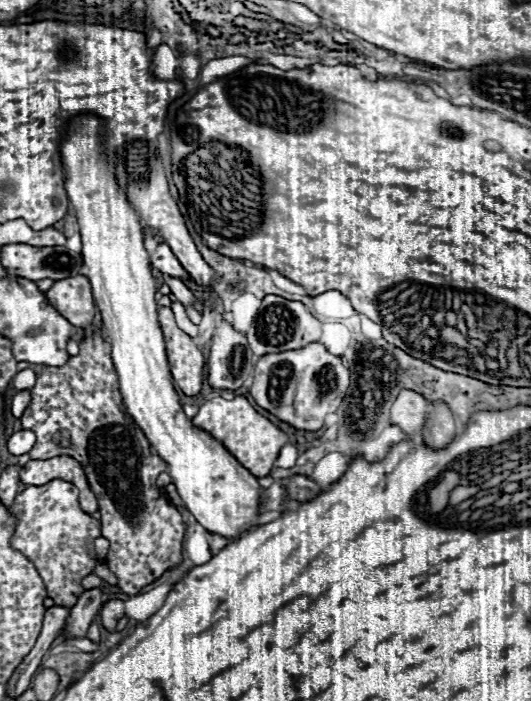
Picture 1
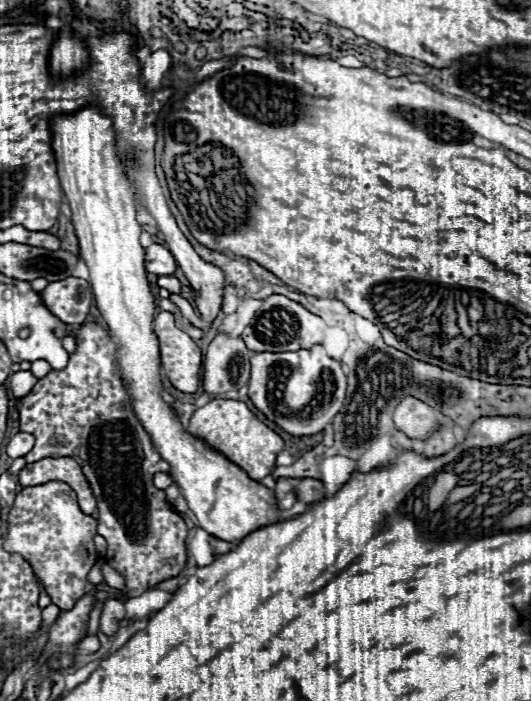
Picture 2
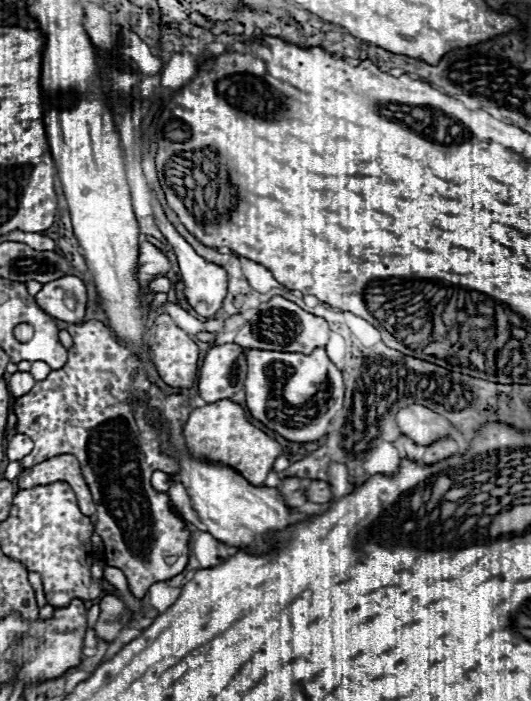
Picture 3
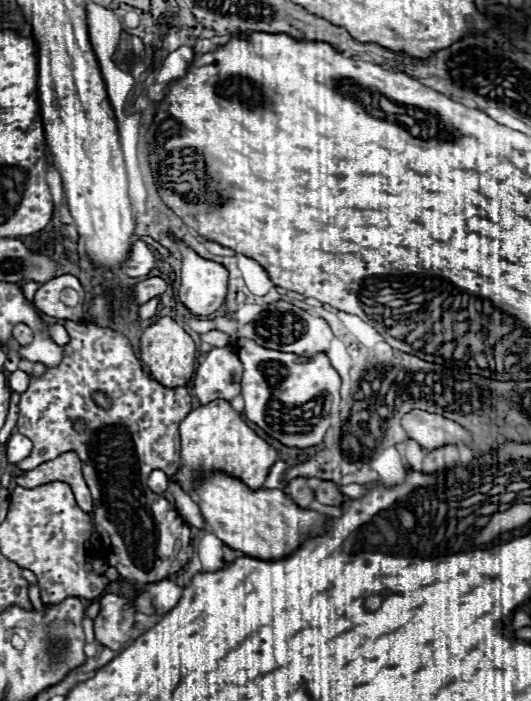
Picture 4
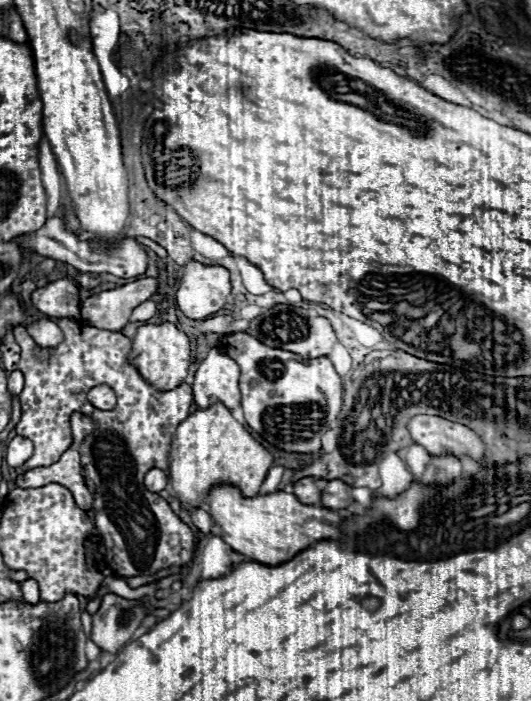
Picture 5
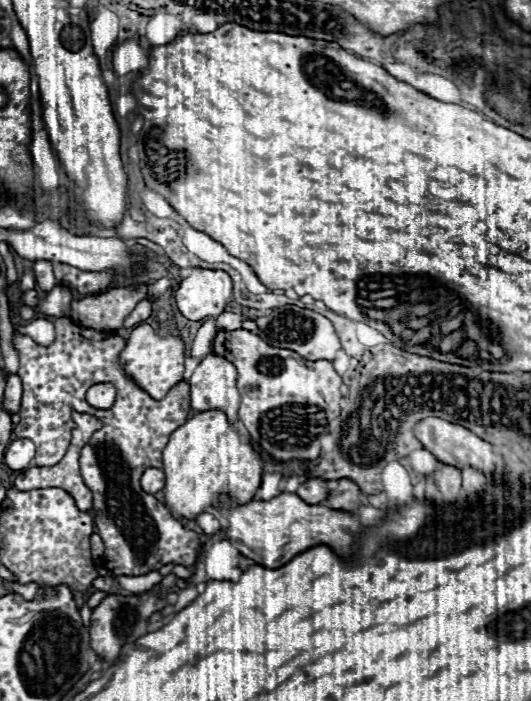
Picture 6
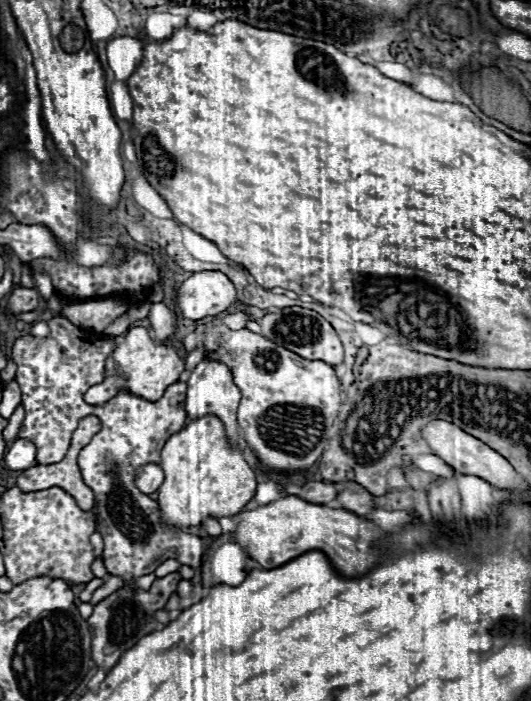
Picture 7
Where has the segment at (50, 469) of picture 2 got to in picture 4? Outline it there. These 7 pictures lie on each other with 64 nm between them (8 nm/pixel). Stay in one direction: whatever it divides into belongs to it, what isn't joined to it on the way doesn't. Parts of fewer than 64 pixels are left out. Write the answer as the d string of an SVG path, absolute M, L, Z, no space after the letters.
M66 452L66 454L60 454L54 460L48 460L44 464L40 464L34 470L22 472L16 478L16 484L22 486L22 488L36 488L36 486L42 486L42 484L48 484L48 482L56 482L56 480L66 482L66 484L72 486L78 506L84 512L90 514L94 510L94 502L92 502L92 496L88 492L88 486L86 486L84 478L82 478L80 466L82 464L80 464L76 452Z

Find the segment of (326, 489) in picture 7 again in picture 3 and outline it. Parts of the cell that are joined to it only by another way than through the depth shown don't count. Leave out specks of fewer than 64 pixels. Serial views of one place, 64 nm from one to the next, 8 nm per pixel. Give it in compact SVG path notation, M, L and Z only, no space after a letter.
M284 478L282 486L278 490L280 490L286 506L290 506L290 508L296 508L306 502L304 488L300 486L300 478Z

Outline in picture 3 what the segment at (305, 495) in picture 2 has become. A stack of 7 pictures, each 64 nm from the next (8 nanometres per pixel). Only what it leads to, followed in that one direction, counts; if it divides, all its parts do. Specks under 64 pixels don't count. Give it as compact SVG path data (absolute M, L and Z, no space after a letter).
M310 480L310 484L304 488L306 490L306 500L308 502L316 502L316 504L326 504L330 502L334 496L330 492L330 486L322 480Z

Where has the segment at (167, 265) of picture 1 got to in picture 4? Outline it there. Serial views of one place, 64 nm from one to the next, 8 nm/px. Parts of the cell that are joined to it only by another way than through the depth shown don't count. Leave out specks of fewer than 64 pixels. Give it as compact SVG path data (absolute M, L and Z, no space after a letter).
M136 240L134 246L132 246L132 252L130 252L130 258L128 262L122 266L122 274L130 276L130 278L136 278L136 276L148 276L154 266L156 266L158 258L154 254L154 250L142 242L142 240Z

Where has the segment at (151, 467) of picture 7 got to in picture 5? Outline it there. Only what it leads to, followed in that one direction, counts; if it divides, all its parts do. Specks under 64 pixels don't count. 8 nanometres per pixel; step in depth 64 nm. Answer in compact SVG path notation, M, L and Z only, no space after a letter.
M152 468L146 478L144 478L144 486L150 490L150 492L162 492L168 484L168 476L164 470L158 470L158 468Z

